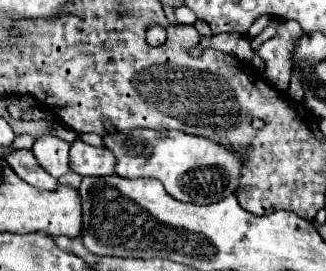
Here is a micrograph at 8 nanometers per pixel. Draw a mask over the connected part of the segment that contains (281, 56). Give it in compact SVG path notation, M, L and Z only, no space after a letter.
M287 20L277 28L277 34L263 42L259 48L259 56L265 60L265 80L279 92L285 92L285 88L289 88L293 42L297 42L301 34L301 26L295 20Z

